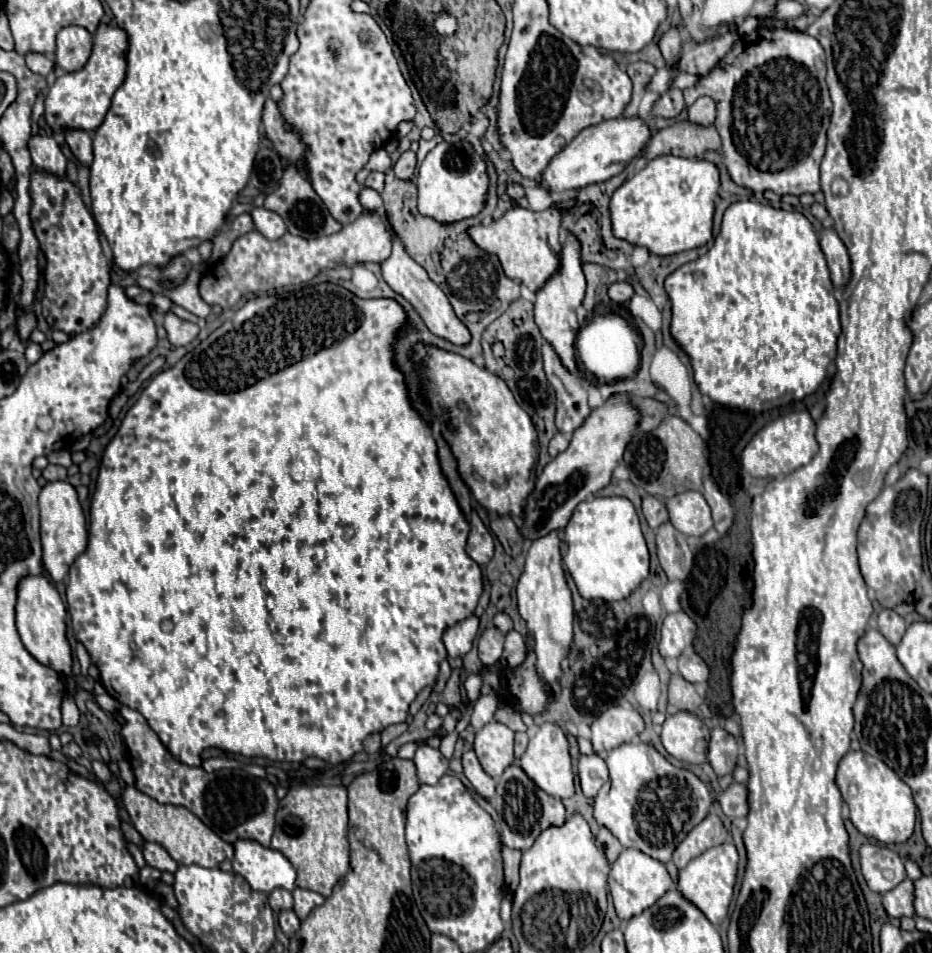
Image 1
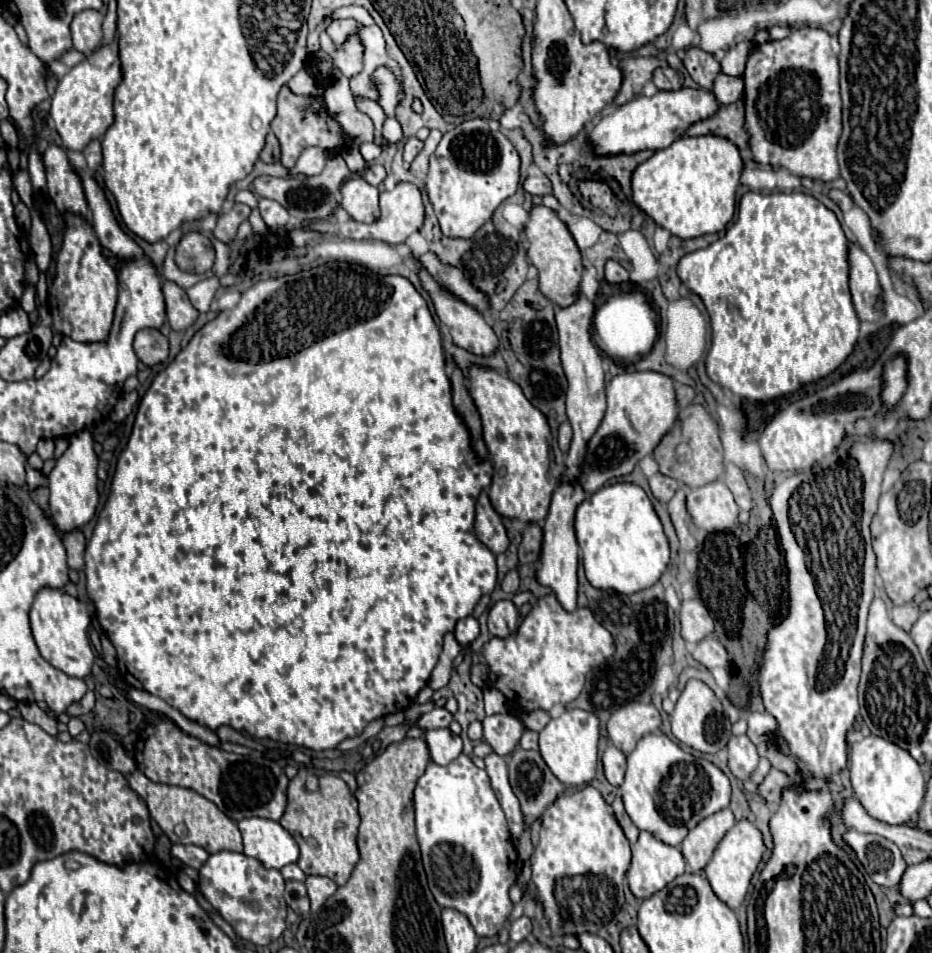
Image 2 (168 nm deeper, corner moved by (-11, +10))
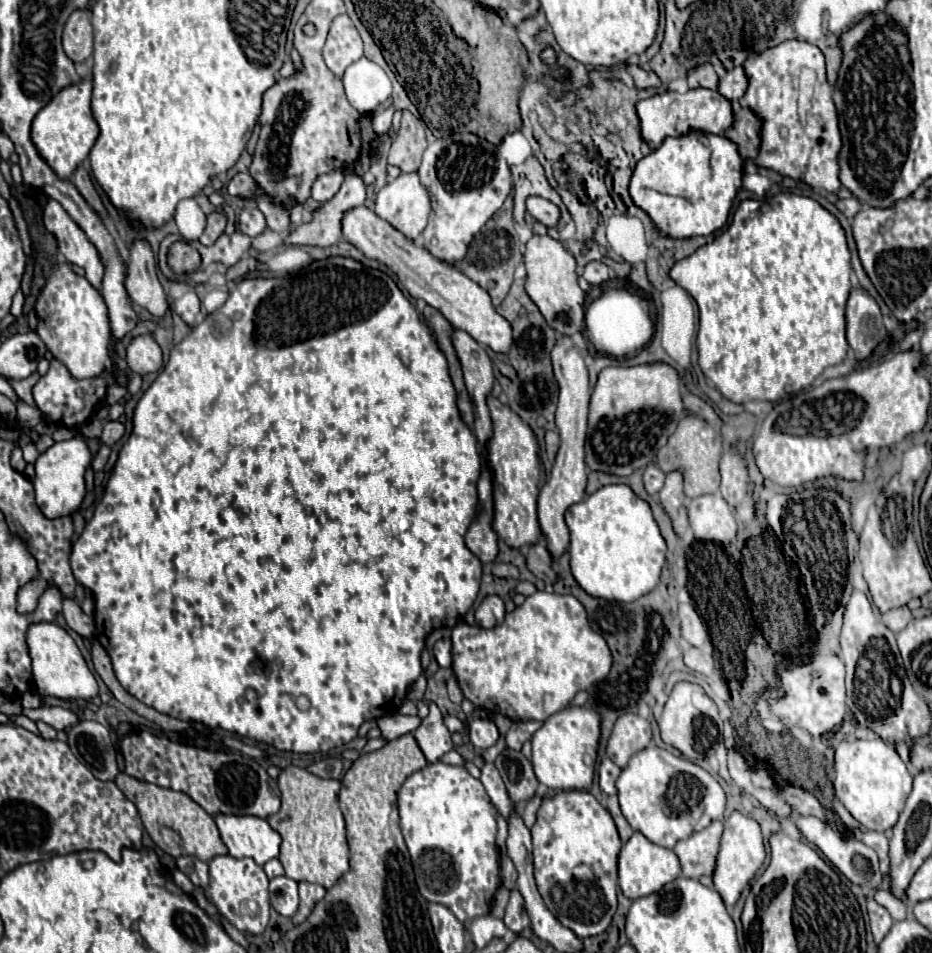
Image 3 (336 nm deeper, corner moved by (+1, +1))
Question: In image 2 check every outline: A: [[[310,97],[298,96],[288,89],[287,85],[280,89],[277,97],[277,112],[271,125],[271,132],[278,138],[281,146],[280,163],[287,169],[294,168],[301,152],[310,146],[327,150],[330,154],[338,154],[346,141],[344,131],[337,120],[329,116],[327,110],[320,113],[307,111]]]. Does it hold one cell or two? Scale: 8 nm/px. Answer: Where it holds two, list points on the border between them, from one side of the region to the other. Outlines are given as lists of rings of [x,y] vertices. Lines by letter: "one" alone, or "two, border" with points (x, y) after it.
A: one

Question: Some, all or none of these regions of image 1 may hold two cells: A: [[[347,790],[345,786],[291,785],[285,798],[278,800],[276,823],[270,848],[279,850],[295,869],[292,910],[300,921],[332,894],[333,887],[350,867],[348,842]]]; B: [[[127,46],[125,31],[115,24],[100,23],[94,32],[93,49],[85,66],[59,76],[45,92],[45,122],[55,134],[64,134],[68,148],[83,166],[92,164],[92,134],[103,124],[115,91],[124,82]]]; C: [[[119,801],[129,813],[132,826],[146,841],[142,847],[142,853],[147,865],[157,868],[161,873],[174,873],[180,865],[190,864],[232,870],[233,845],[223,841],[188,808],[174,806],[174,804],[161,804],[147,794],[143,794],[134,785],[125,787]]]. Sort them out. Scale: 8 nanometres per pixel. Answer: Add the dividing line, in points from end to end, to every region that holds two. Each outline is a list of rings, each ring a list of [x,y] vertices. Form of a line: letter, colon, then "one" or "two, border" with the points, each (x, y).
A: two, border (296, 887), (312, 889), (325, 898)
B: two, border (63, 133), (67, 129), (83, 129), (91, 134)
C: two, border (146, 842), (158, 843), (180, 864)

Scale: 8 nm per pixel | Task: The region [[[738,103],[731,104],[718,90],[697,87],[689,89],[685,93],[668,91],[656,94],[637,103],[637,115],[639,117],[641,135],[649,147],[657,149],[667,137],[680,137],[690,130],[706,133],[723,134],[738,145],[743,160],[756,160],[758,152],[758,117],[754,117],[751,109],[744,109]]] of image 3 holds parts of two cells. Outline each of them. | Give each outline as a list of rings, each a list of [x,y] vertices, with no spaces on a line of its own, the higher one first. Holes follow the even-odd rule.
[[[697,87],[685,93],[668,91],[640,100],[636,105],[641,135],[649,147],[657,149],[667,137],[680,137],[690,130],[725,134],[733,126],[735,116],[731,101],[726,100],[718,90]]]
[[[734,103],[733,112],[735,121],[725,132],[724,136],[734,141],[738,145],[740,155],[743,160],[749,159],[756,160],[758,152],[758,117],[754,117],[751,109],[744,109],[744,106]]]

